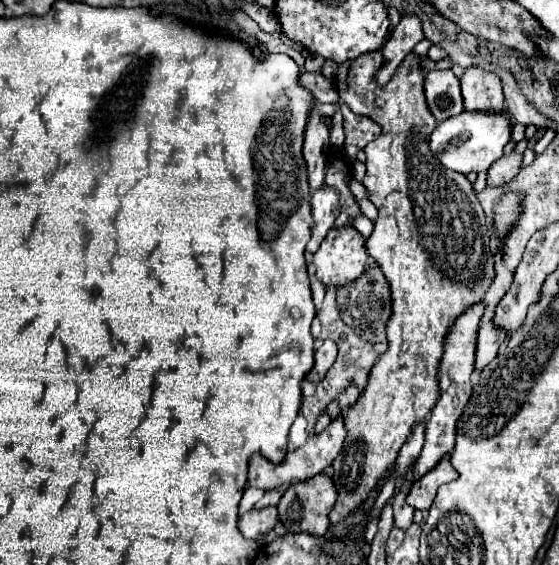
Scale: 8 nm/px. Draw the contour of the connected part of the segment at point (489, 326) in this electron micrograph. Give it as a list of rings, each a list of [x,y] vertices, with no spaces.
[[[485,323],[479,327],[477,351],[475,351],[475,373],[481,373],[497,357],[499,345],[505,341],[507,339],[501,339],[501,331],[497,331],[493,323]]]

